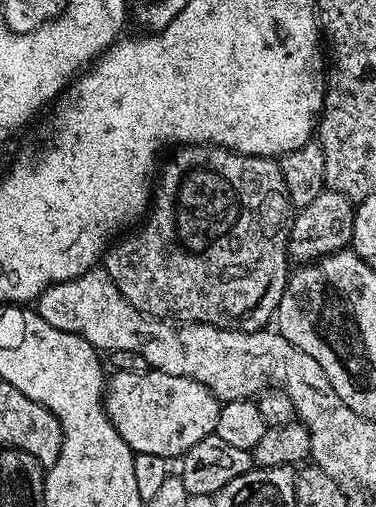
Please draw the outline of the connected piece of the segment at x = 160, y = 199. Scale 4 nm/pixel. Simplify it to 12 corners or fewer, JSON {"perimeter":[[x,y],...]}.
{"perimeter":[[183,145],[101,263],[142,315],[264,330],[278,162]]}

